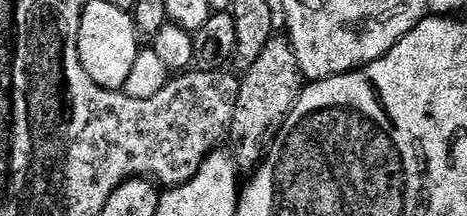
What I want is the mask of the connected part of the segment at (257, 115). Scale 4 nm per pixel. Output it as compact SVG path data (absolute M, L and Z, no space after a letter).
M273 36L267 39L263 46L260 55L249 64L248 71L242 74L238 104L230 131L230 143L232 142L233 146L231 149L234 151L236 165L241 171L248 170L247 172L255 171L269 157L264 141L279 126L281 129L287 123L290 112L295 108L306 85L306 79L298 64L298 56L287 37Z

